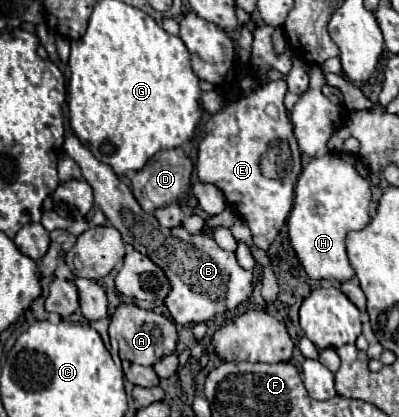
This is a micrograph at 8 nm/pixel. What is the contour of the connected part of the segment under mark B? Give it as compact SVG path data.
M75 135L65 137L63 149L79 163L83 179L87 179L87 183L93 187L95 205L105 213L107 221L121 233L123 241L133 245L145 257L149 257L167 275L171 289L165 297L165 305L175 323L205 323L215 315L235 311L243 301L249 301L253 297L253 273L239 267L235 255L231 251L221 249L209 231L203 229L199 233L189 233L183 225L173 229L161 227L151 213L145 213L139 207L131 189L111 171L111 167L99 163L91 155L91 151L87 151L87 147L83 147L79 139L75 139Z

